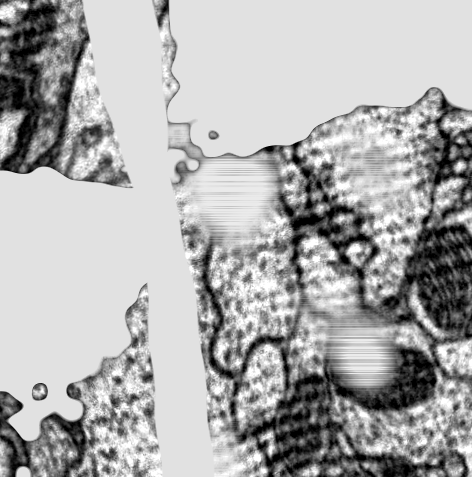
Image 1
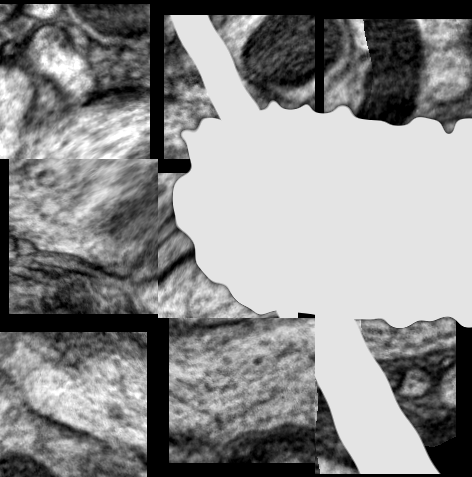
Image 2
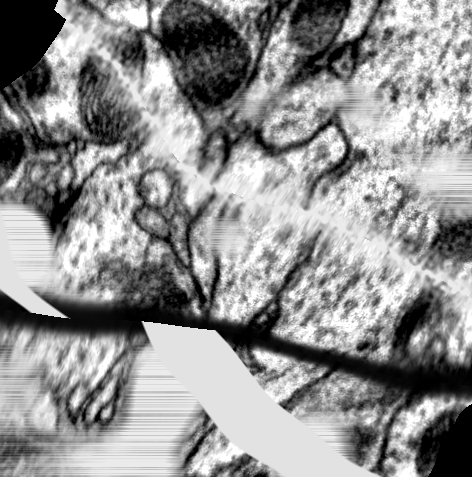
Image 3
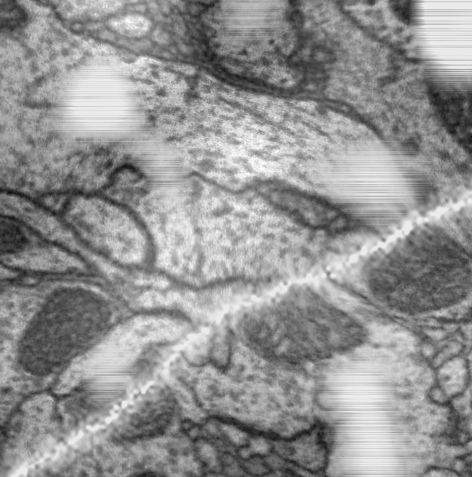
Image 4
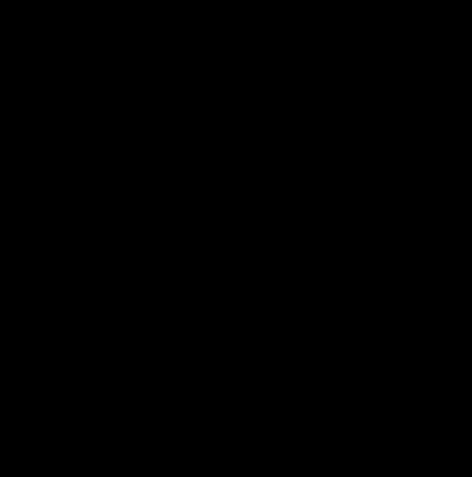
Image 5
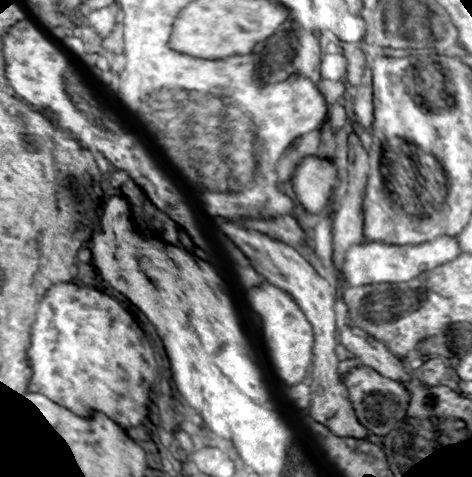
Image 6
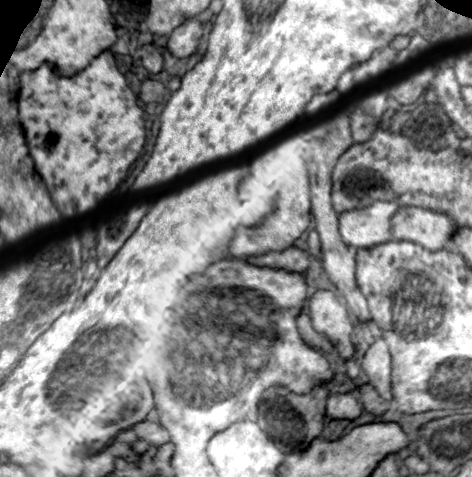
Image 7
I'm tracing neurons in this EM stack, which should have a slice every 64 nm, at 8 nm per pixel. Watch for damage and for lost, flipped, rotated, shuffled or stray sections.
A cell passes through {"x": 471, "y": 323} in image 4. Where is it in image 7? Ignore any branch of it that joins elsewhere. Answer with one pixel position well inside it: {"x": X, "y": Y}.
{"x": 99, "y": 466}

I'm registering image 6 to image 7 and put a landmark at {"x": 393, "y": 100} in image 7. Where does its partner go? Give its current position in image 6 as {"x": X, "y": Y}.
{"x": 420, "y": 359}

